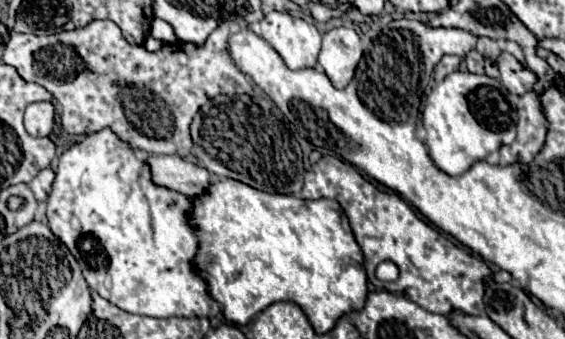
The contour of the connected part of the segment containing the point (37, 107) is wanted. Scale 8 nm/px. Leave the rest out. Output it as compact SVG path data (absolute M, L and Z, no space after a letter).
M50 101L28 105L24 125L32 137L48 137L54 127L54 105Z

